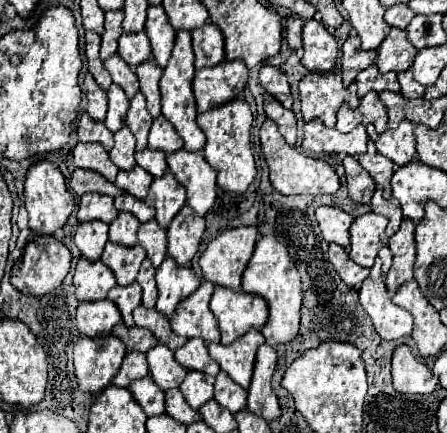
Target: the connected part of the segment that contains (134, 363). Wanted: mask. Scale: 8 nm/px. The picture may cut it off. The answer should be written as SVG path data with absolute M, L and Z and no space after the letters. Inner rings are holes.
M128 352L122 360L122 366L118 370L118 374L114 376L112 384L114 386L130 386L130 382L138 380L138 378L146 378L148 376L148 362L146 356L142 352Z

